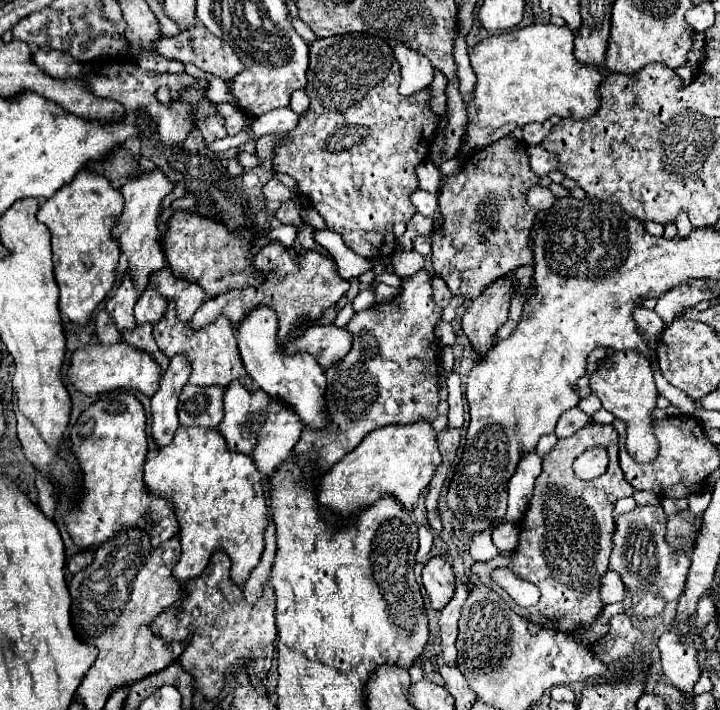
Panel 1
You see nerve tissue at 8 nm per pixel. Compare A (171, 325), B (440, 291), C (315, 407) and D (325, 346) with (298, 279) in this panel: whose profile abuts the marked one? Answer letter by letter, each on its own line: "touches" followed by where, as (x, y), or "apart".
A: touches (212, 321)
B: apart
C: touches (271, 309)
D: touches (289, 336)

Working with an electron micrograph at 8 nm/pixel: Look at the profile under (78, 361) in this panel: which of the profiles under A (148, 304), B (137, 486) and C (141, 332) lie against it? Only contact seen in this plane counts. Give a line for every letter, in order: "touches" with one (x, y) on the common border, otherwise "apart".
A: apart
B: touches (113, 390)
C: touches (146, 352)

